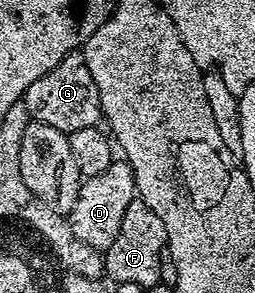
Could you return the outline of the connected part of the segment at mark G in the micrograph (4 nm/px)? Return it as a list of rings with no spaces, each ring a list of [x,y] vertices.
[[[79,50],[62,57],[50,73],[42,73],[42,77],[26,89],[22,102],[33,120],[45,122],[64,132],[95,127],[102,119],[98,85],[94,85],[94,77],[90,77],[90,69]]]

